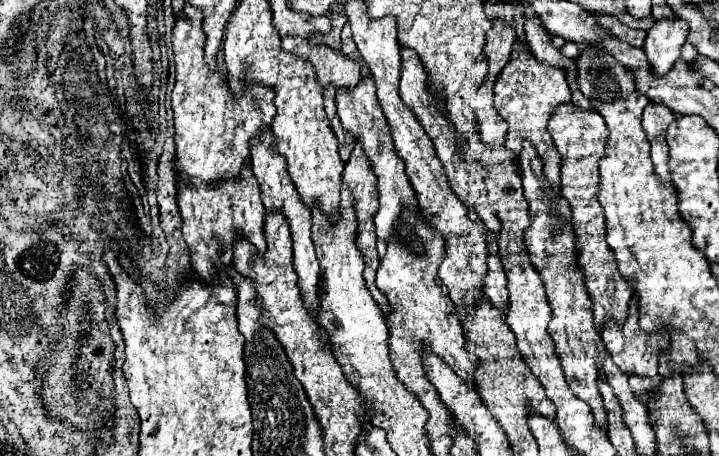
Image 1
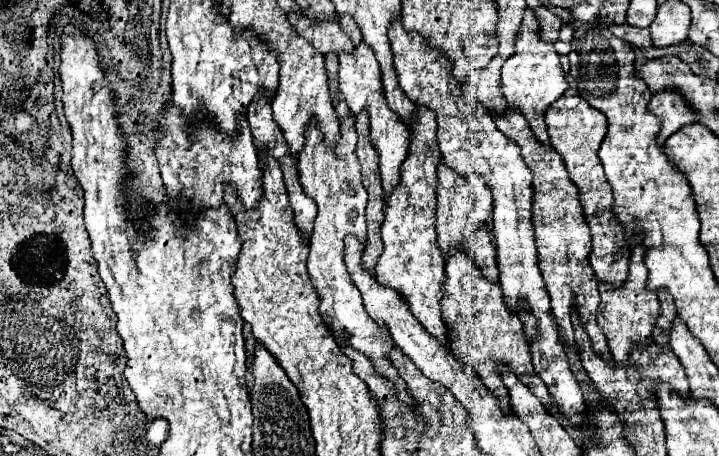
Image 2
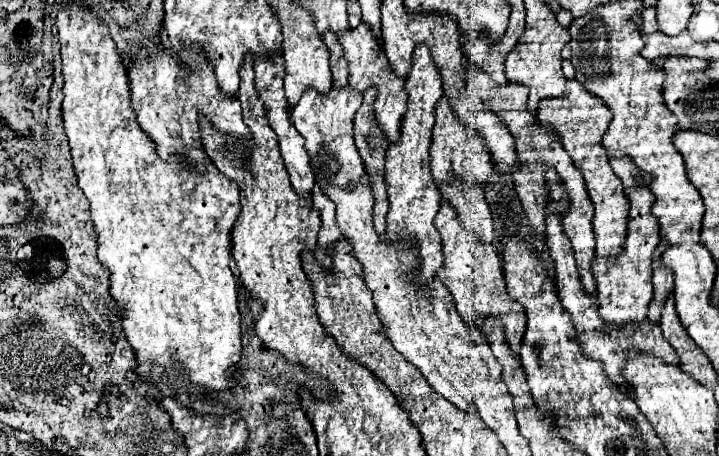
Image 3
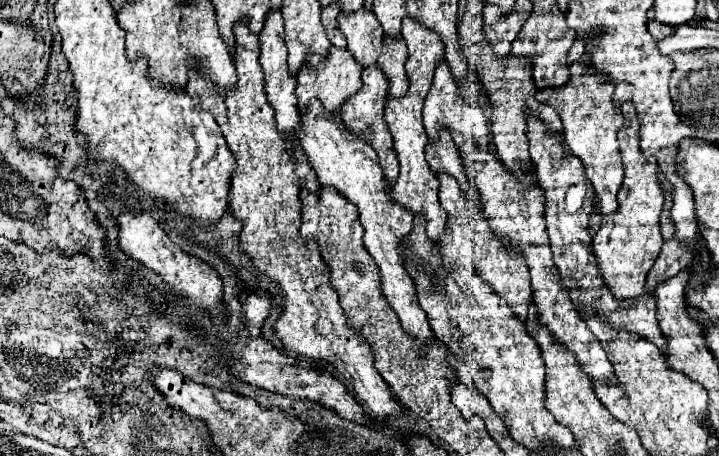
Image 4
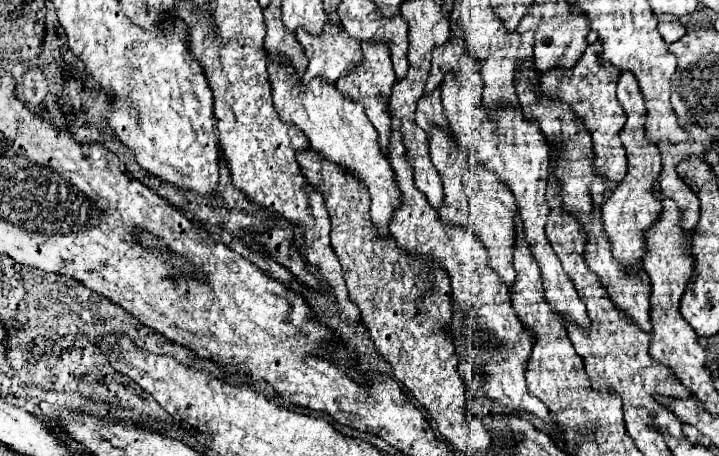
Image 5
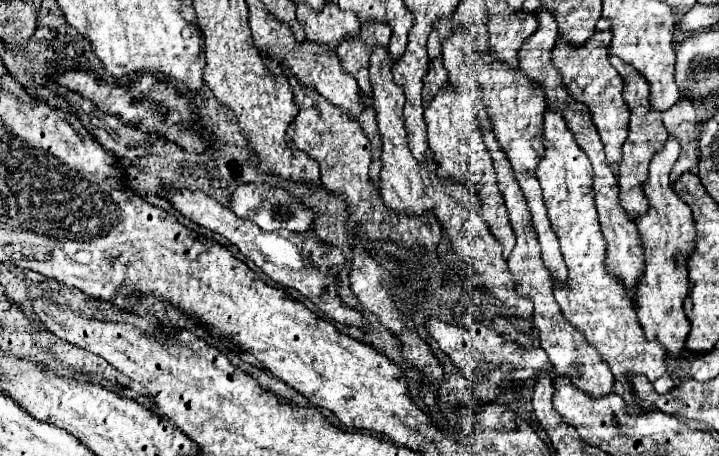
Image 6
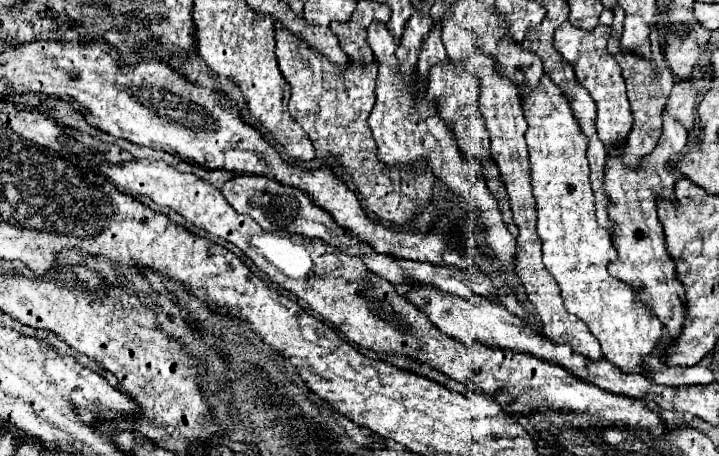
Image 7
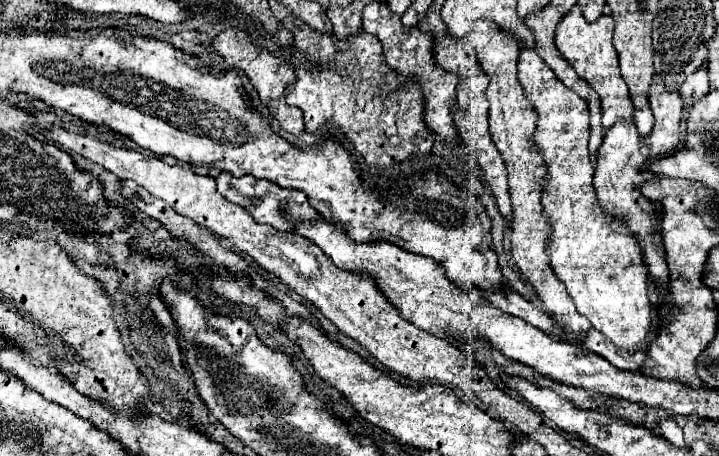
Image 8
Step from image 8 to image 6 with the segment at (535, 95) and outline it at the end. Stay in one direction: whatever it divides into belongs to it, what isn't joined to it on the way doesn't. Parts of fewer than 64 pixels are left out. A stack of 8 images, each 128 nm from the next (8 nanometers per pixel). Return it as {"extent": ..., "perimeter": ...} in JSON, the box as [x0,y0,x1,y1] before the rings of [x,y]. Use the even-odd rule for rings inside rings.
{"extent":[536,106,676,414],"perimeter":[[[546,106],[546,112],[544,112],[544,160],[540,160],[540,164],[536,168],[536,180],[540,180],[540,186],[544,192],[544,204],[548,210],[548,218],[550,218],[554,234],[558,236],[560,252],[562,252],[562,258],[568,268],[568,288],[554,288],[554,296],[562,308],[564,318],[586,336],[588,344],[592,344],[598,352],[602,352],[604,360],[608,362],[608,366],[614,374],[614,392],[620,394],[628,402],[628,412],[640,414],[642,408],[640,408],[638,400],[634,398],[626,372],[644,374],[660,394],[672,390],[676,384],[666,372],[664,346],[656,344],[656,340],[652,340],[652,342],[646,340],[644,330],[640,328],[640,322],[636,318],[634,304],[632,304],[632,300],[628,300],[628,292],[624,292],[624,288],[620,288],[620,282],[616,280],[616,276],[612,276],[610,272],[604,272],[606,244],[604,244],[604,236],[598,226],[598,216],[596,216],[596,206],[594,206],[594,196],[592,196],[592,164],[590,164],[588,156],[582,152],[582,148],[576,144],[572,130],[566,128],[566,122],[562,118],[564,116],[560,110]]]}

